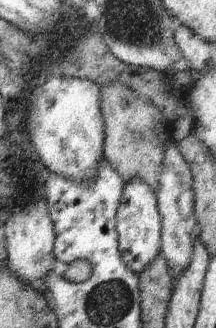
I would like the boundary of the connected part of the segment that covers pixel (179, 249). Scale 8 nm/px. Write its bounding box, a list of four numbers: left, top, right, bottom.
[157,140,199,280]

